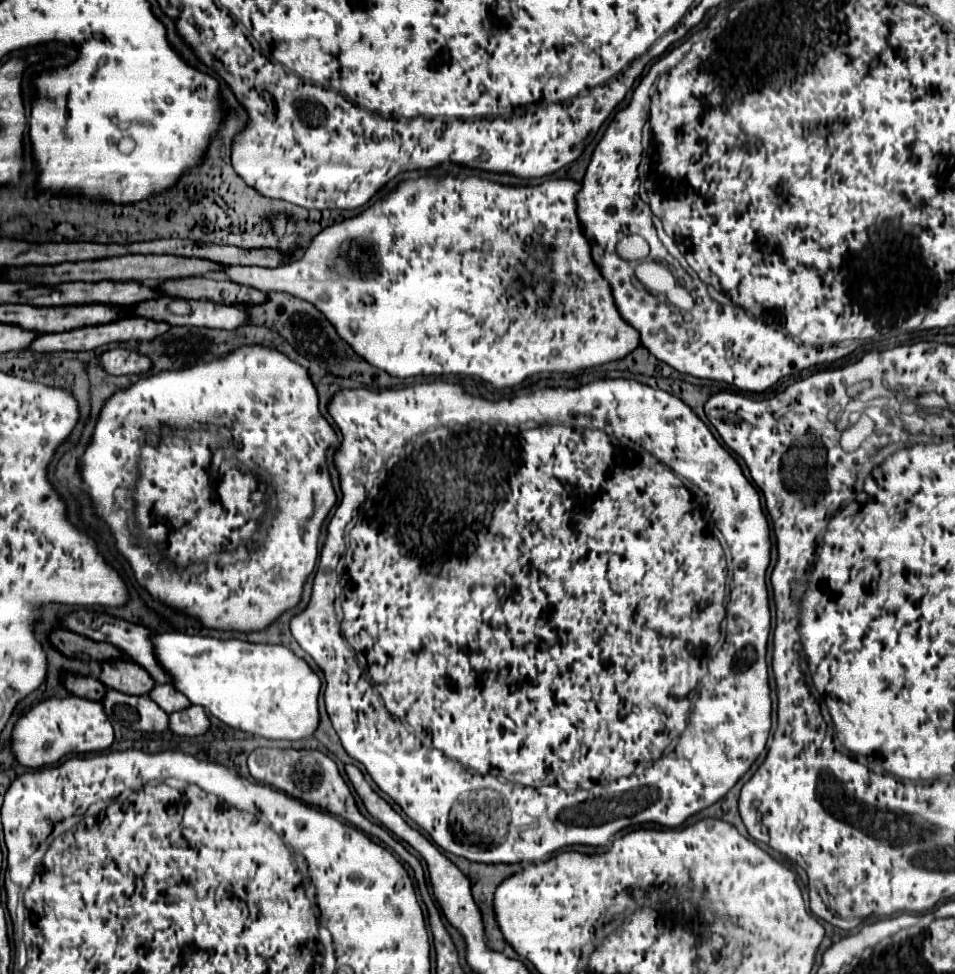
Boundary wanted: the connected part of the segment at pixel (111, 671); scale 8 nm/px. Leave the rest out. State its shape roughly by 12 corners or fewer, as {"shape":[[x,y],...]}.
{"shape":[[104,662],[100,680],[146,696],[156,682],[140,664]]}

